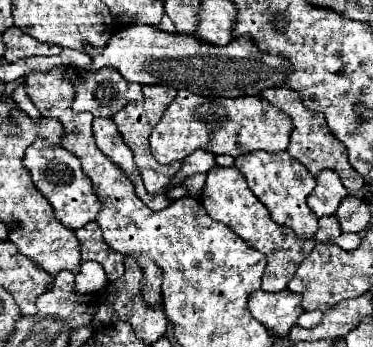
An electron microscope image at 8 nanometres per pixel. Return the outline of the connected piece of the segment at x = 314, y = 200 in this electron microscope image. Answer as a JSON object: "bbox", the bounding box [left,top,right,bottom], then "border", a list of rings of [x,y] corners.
{"bbox":[307,169,347,217],"border":[[[325,169],[317,175],[317,187],[307,197],[307,205],[311,207],[315,217],[333,215],[343,197],[347,197],[347,191],[345,191],[341,179],[337,179],[335,171]]]}

